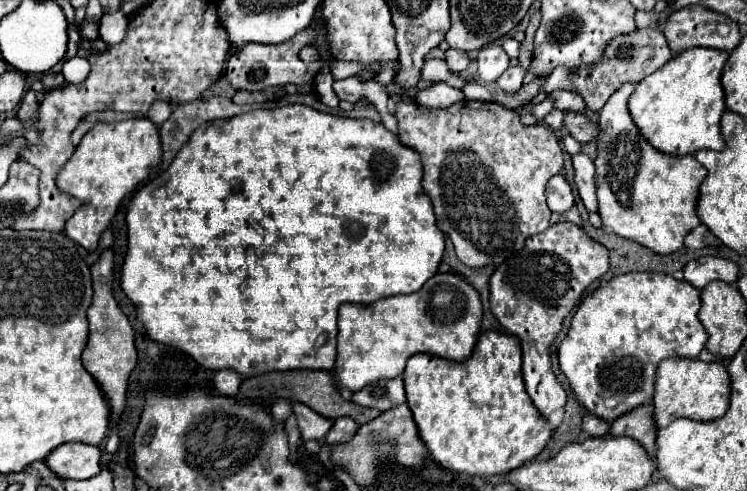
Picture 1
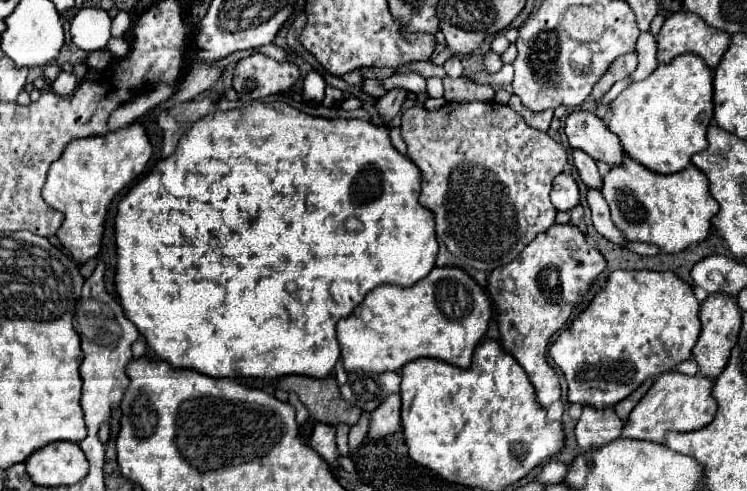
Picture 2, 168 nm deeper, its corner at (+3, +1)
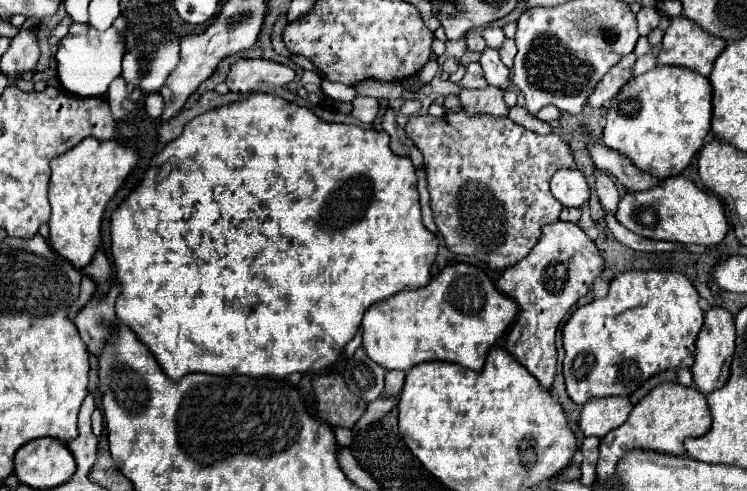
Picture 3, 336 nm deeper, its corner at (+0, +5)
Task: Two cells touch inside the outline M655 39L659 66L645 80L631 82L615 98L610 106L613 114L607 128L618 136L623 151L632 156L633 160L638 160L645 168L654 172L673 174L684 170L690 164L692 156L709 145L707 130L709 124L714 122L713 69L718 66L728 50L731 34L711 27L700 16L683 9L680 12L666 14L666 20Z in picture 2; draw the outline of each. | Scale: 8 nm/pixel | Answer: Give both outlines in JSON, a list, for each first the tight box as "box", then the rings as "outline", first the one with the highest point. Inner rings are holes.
[{"box":[655,9,731,69],"outline":[[[683,9],[680,12],[666,14],[666,20],[664,20],[655,39],[659,63],[671,62],[680,54],[694,53],[704,59],[704,63],[708,64],[710,68],[715,69],[718,63],[720,63],[722,56],[726,53],[726,50],[728,50],[731,34],[711,27],[700,16],[693,15],[693,12]]]},{"box":[607,53,714,174],"outline":[[[694,53],[680,54],[671,62],[659,63],[648,78],[631,82],[615,98],[610,106],[613,114],[607,123],[607,128],[618,136],[623,151],[632,156],[633,160],[638,160],[645,168],[660,174],[680,172],[690,164],[692,156],[705,150],[709,145],[707,130],[709,124],[714,122],[713,80],[713,69]]]}]

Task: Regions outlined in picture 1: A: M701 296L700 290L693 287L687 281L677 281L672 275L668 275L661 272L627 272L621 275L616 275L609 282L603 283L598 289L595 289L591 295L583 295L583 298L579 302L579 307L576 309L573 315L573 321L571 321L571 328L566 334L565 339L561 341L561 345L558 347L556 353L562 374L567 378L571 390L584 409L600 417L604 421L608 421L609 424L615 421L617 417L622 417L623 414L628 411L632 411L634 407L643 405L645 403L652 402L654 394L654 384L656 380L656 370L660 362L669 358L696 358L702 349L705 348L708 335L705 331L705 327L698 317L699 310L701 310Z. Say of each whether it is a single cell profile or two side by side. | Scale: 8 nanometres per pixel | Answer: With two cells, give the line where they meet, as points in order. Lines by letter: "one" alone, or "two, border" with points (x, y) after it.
A: one

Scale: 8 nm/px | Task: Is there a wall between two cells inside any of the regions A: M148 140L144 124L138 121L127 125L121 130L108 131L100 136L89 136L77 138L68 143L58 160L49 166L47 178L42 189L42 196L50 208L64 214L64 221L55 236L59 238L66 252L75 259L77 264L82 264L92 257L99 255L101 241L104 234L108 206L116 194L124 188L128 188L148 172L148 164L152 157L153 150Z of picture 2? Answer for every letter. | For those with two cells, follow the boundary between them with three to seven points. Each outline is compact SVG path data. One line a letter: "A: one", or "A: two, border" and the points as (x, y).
A: one

